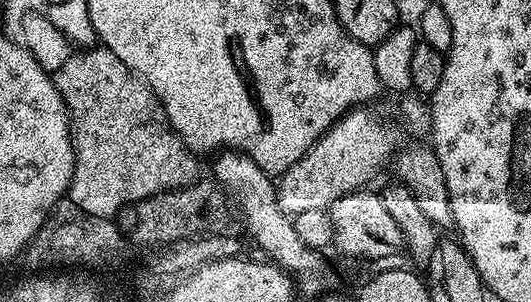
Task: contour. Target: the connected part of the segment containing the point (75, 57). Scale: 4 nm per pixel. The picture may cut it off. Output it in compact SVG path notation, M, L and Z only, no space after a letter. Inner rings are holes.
M88 47L83 51L73 52L66 63L62 63L56 86L68 107L72 147L76 150L76 166L66 197L82 211L86 211L86 214L112 219L117 216L115 213L119 209L128 209L147 197L166 193L168 190L186 188L196 183L201 176L200 165L196 162L199 160L168 124L168 116L164 114L160 98L155 97L152 88L131 73L126 63L122 63L122 59L118 59L118 55L110 50Z

